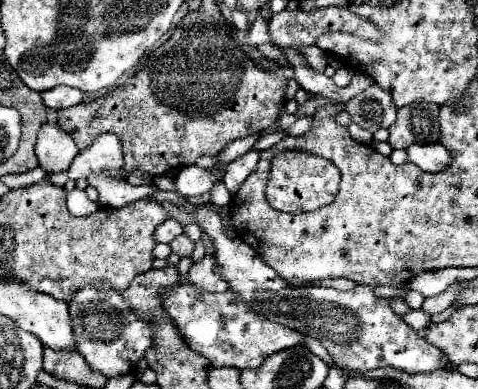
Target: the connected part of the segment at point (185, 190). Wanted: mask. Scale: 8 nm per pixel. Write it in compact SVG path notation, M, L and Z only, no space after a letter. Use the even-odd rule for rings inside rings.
M186 166L182 168L182 176L176 178L176 190L184 198L190 196L200 196L208 192L218 176L222 176L224 170L208 170L208 168L198 168L198 166Z

